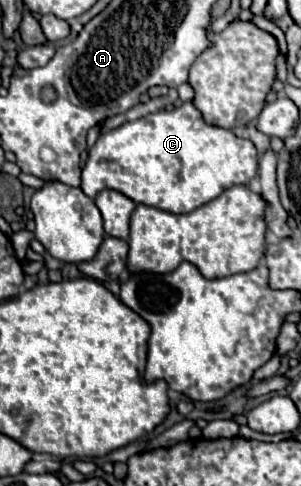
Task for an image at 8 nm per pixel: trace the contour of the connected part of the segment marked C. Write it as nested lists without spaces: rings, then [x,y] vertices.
[[[185,102],[179,108],[159,110],[103,132],[89,148],[81,190],[89,198],[101,190],[117,190],[137,204],[185,214],[217,198],[233,184],[249,184],[257,174],[257,162],[259,156],[251,140],[205,124],[193,102]]]

